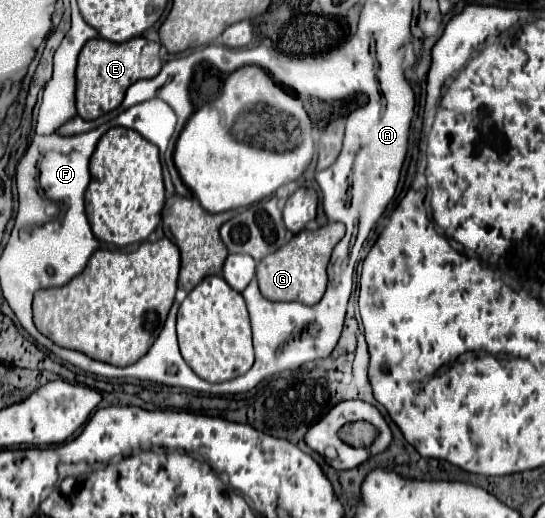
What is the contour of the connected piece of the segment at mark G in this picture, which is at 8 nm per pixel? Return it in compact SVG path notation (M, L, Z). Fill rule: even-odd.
M328 223L318 231L296 233L282 249L274 255L264 257L256 267L256 279L260 293L270 301L298 301L304 305L314 305L322 299L326 291L326 265L330 261L334 245L344 237L342 223Z

